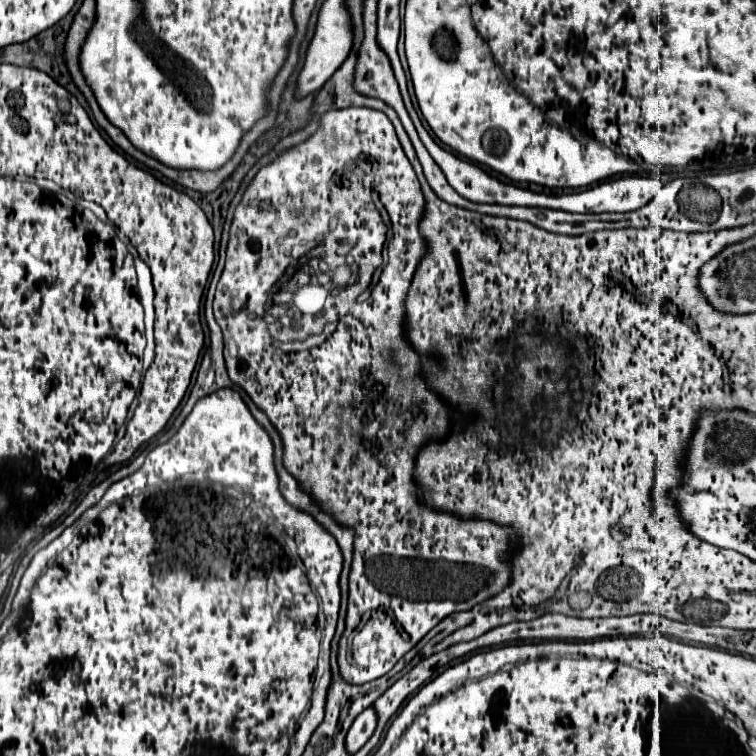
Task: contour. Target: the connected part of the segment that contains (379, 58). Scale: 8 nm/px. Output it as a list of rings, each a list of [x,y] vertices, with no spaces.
[[[363,37],[363,43],[357,53],[355,67],[355,91],[367,97],[377,97],[395,109],[401,121],[409,119],[397,81],[393,77],[389,59],[375,43],[375,37]]]

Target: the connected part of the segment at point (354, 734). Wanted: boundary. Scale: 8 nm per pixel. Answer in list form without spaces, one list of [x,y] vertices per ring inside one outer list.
[[[369,707],[365,709],[351,725],[347,737],[345,737],[345,747],[347,747],[347,753],[349,755],[355,755],[365,743],[367,739],[373,735],[375,731],[375,725],[377,725],[377,715],[375,711]]]

